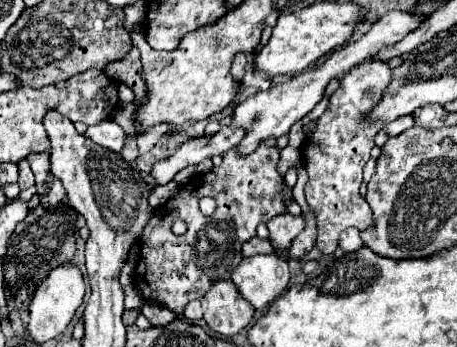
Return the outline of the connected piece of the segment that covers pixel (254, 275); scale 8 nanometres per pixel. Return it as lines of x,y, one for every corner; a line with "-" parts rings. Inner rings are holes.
251,255
237,265
231,281
243,299
255,309
263,309
285,291
289,283
289,267
287,261
277,255

